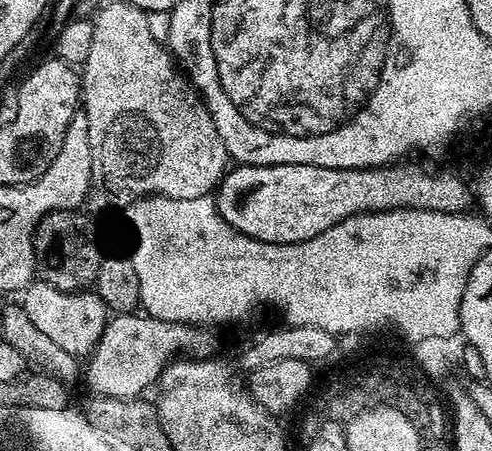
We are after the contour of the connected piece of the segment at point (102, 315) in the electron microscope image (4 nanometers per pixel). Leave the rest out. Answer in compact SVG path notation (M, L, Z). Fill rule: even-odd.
M42 281L32 282L21 295L21 304L30 321L46 336L76 357L90 356L106 329L109 320L107 306L94 293L62 291Z

